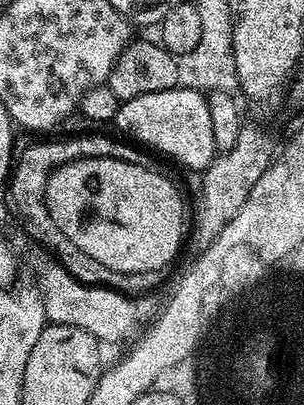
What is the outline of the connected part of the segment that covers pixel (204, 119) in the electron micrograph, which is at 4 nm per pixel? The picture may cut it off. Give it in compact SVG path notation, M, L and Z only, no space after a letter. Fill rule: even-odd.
M176 87L165 91L153 91L149 95L137 95L120 104L113 125L121 132L128 133L123 135L132 142L156 154L164 153L165 156L180 161L187 169L208 169L217 156L213 119L209 115L207 97L197 89Z

